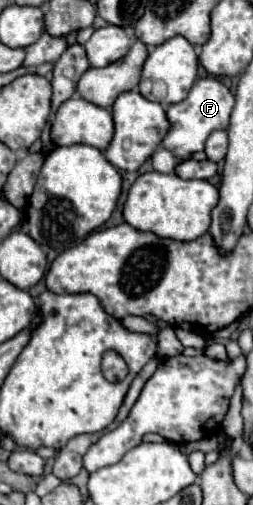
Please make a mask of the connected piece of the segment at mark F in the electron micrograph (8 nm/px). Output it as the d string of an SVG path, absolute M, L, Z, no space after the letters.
M214 77L198 79L184 101L174 103L166 109L166 115L170 121L170 131L166 133L162 147L168 149L180 161L190 159L196 151L204 151L204 143L212 131L228 129L232 107L234 107L234 97L226 85L222 85Z

